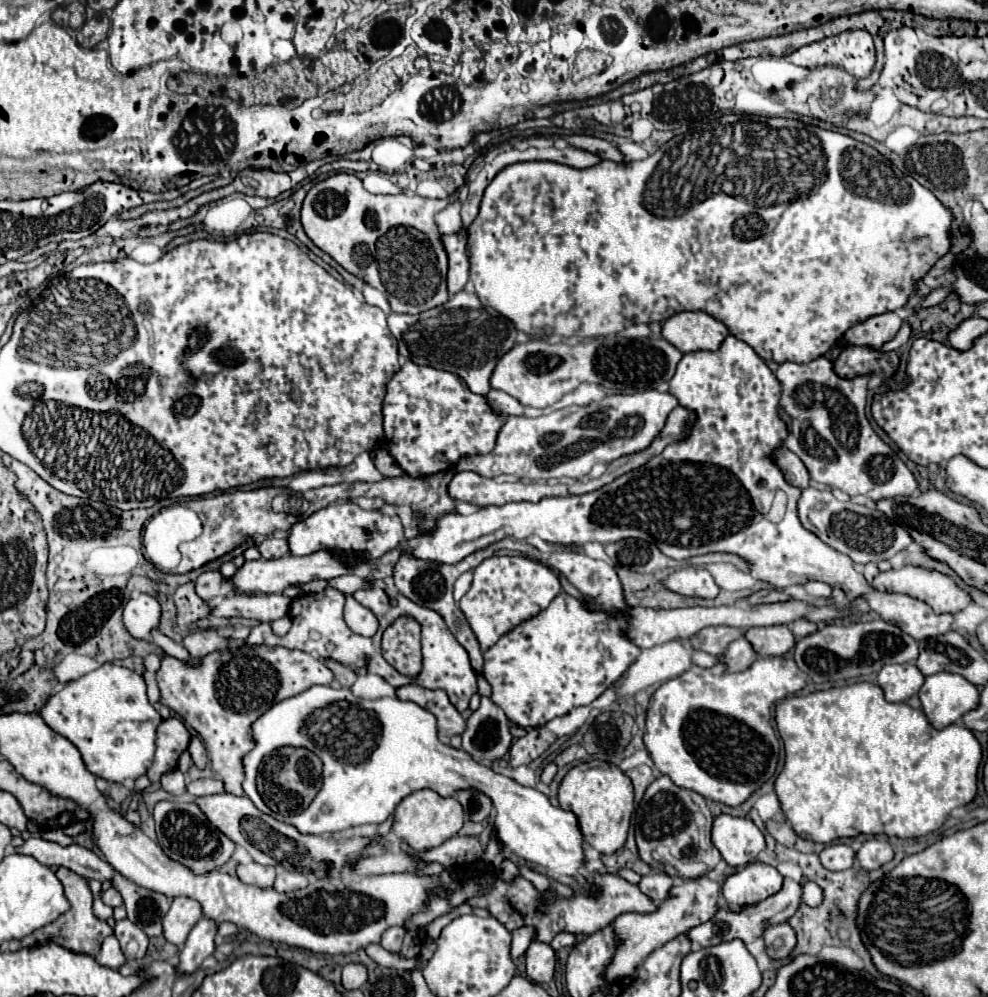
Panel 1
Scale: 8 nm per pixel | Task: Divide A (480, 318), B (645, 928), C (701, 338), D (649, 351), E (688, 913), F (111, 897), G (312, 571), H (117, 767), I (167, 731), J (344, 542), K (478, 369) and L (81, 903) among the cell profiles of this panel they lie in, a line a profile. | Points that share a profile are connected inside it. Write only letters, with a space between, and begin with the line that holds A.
A K
B E
C
D
F
G
H
I
J
L

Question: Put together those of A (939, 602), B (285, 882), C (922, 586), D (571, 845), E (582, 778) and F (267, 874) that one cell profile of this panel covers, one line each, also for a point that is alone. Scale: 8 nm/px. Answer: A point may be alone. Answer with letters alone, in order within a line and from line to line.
A C
B
D
E
F

